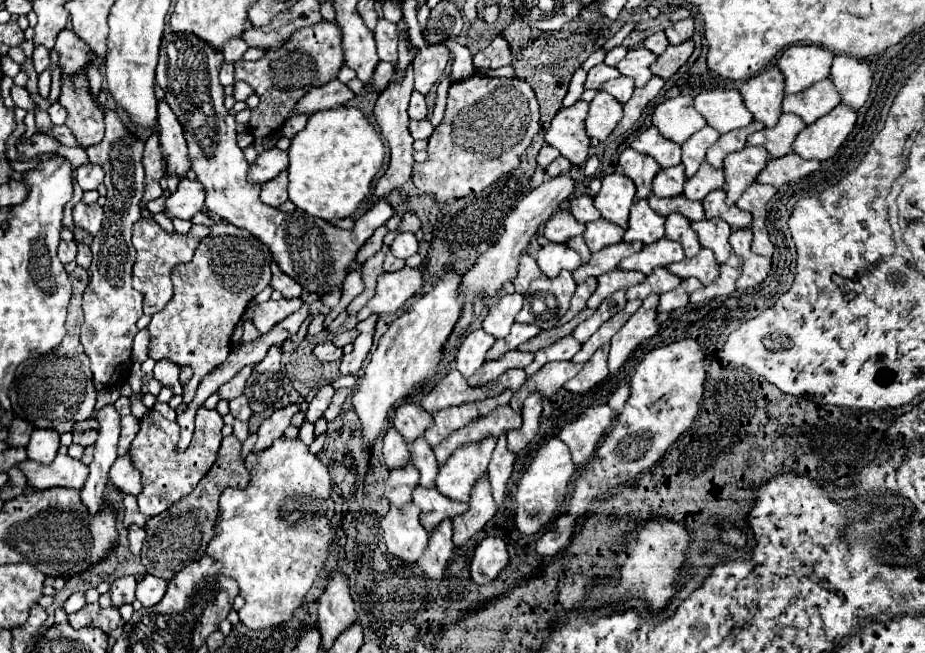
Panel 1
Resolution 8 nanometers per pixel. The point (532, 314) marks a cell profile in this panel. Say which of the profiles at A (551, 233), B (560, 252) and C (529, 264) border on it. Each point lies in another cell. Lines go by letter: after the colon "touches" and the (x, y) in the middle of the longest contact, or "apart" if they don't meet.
A: apart
B: touches (557, 274)
C: touches (531, 282)

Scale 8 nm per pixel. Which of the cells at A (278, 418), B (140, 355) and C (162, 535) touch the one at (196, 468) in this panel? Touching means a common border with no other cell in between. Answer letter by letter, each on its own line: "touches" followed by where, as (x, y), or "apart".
A: apart
B: apart
C: touches (195, 486)

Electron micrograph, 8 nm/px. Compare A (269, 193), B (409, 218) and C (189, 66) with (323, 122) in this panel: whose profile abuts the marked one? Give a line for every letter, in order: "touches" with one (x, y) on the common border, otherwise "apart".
A: touches (287, 184)
B: apart
C: touches (312, 216)

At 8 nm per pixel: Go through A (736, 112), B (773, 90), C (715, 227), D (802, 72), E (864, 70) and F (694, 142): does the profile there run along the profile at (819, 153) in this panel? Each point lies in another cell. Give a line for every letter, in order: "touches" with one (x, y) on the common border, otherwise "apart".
A: apart
B: apart
C: apart
D: apart
E: touches (849, 106)
F: apart

